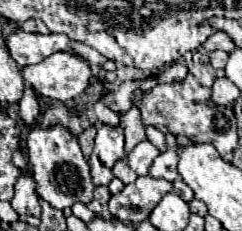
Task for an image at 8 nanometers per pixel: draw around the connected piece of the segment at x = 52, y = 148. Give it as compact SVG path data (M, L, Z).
M63 126L53 128L31 128L27 138L29 148L29 168L37 182L37 194L41 200L49 202L53 208L71 208L75 202L91 202L95 184L89 174L89 164L79 148L77 138Z

